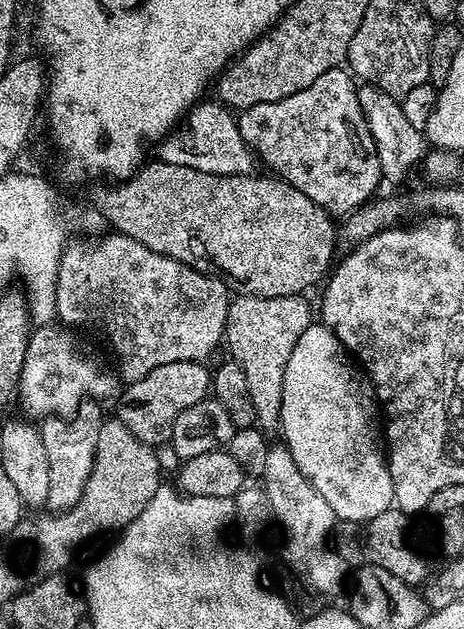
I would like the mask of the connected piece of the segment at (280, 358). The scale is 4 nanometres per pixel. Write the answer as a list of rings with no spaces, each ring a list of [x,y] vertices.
[[[240,294],[229,303],[224,327],[224,340],[231,359],[237,360],[246,374],[246,387],[254,402],[256,424],[265,433],[279,429],[282,410],[282,382],[286,378],[286,362],[294,350],[302,330],[313,323],[314,308],[299,296],[250,296]]]

